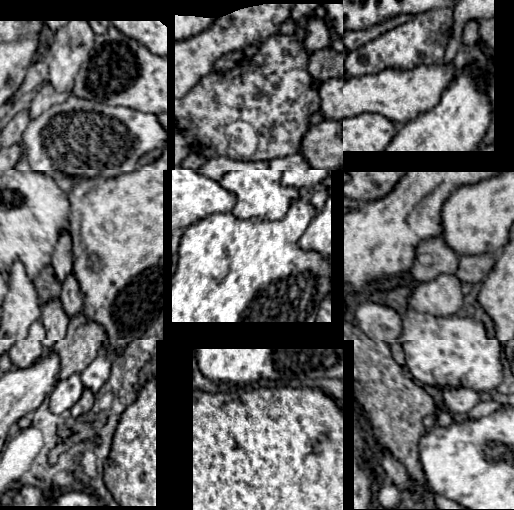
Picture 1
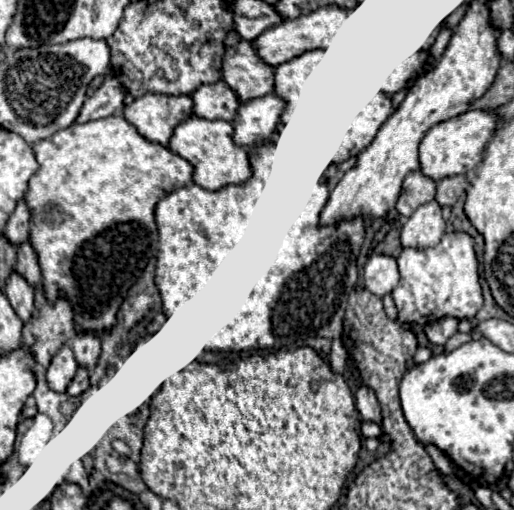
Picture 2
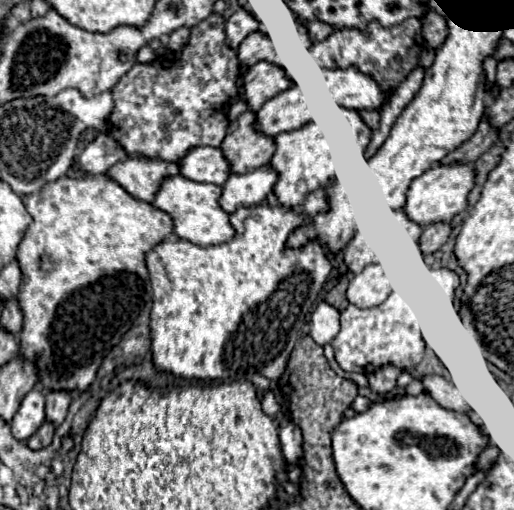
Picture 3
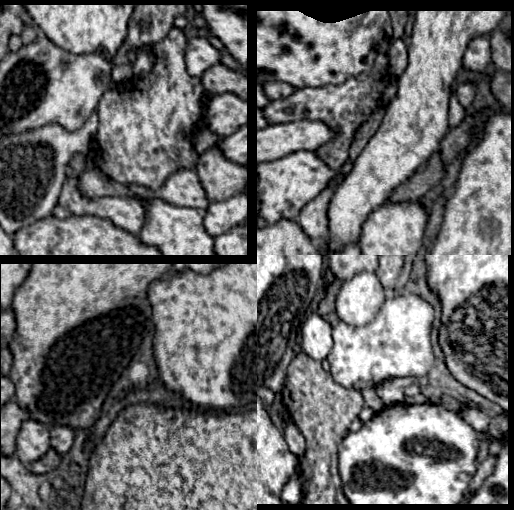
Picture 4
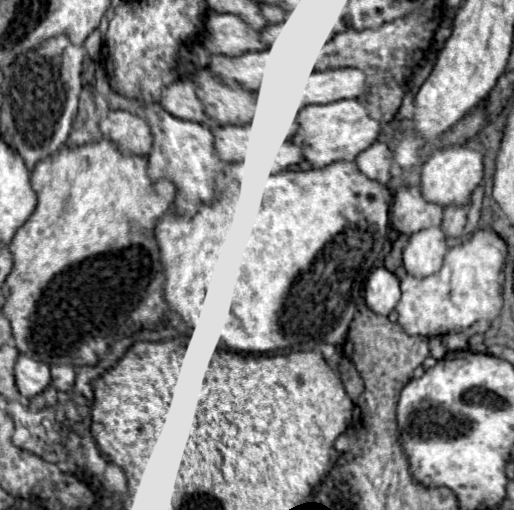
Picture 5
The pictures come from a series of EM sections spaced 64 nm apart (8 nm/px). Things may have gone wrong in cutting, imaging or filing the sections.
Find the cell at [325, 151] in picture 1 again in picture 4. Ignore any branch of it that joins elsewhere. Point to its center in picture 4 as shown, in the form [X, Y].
[221, 181]

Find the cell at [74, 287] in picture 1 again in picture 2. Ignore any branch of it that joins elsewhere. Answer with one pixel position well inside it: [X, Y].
[28, 267]

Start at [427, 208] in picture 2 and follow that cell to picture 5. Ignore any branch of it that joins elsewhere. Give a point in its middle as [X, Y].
[423, 255]

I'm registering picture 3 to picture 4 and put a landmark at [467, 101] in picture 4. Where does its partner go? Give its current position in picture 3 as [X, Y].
[508, 80]

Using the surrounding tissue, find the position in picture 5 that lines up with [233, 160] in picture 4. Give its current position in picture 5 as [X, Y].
[244, 84]

